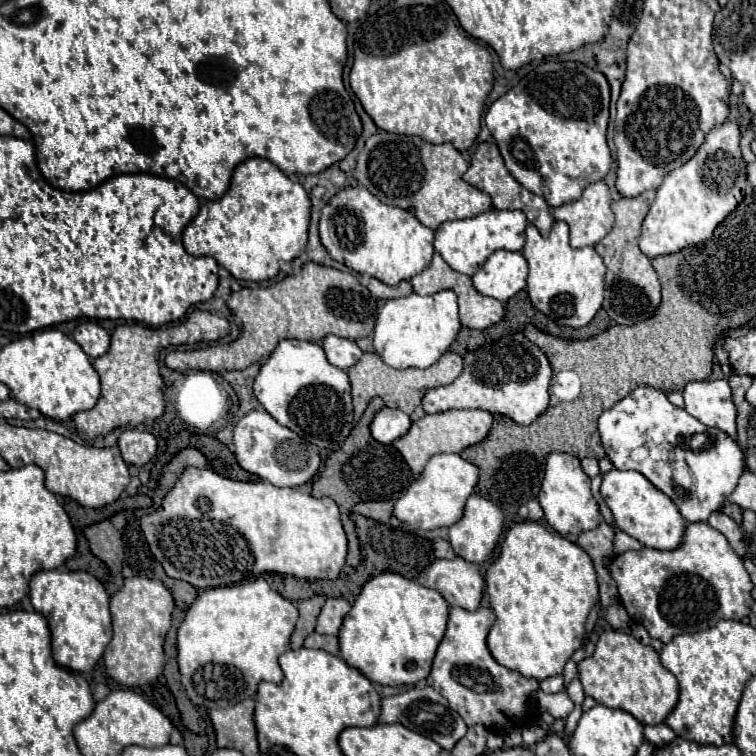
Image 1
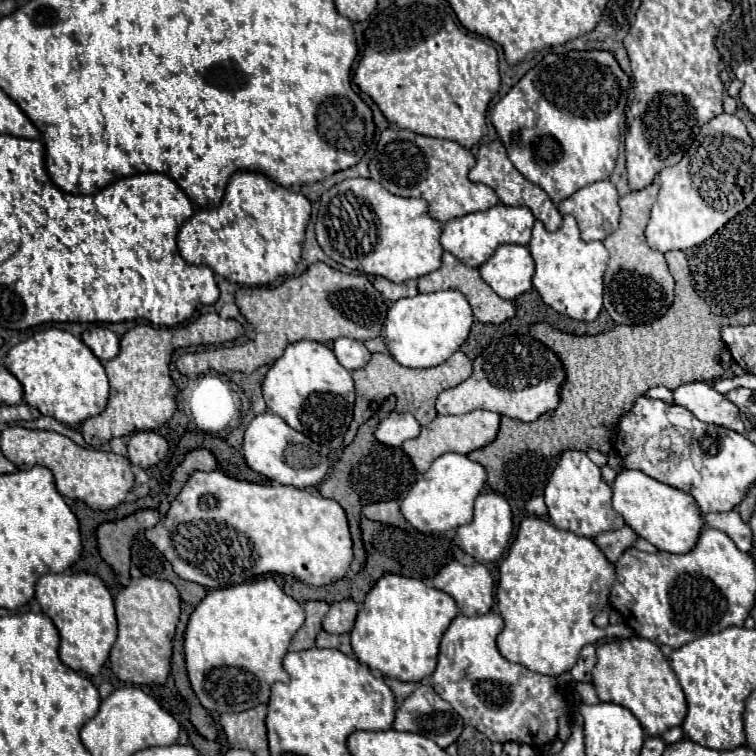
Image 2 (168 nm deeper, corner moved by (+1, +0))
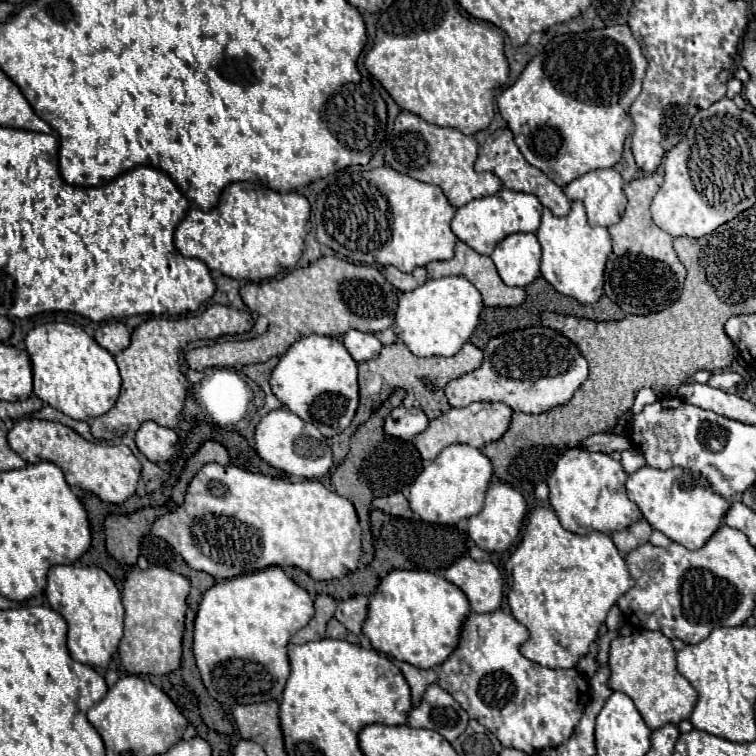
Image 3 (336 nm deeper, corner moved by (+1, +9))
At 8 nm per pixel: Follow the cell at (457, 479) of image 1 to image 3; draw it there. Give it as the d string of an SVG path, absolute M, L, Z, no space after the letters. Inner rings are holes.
M448 445L410 487L410 507L428 523L454 525L460 519L474 517L484 507L484 495L492 479L492 463L476 447Z

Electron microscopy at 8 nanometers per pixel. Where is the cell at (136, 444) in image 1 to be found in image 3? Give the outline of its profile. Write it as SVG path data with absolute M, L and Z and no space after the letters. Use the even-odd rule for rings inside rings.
M154 421L142 423L142 427L136 431L136 445L138 449L152 461L152 463L164 463L174 455L178 435L162 427Z

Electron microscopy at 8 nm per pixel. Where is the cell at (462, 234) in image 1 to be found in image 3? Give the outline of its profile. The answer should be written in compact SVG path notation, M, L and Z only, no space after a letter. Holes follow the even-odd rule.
M502 187L494 195L476 199L474 203L470 201L468 205L456 209L456 215L452 219L452 231L460 241L470 245L474 251L482 255L490 255L504 237L518 233L518 231L522 233L538 231L540 215L542 215L542 203L538 201L536 195L518 193L518 191L510 191Z

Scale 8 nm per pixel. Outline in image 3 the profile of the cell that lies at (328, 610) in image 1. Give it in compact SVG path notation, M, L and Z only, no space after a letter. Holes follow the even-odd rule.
M358 595L358 597L346 599L346 601L338 601L338 611L334 617L340 623L344 623L348 631L362 635L362 625L368 617L368 597Z

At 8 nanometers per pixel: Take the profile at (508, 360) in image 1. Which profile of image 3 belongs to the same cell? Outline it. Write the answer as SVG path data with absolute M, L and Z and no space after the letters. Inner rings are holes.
M528 327L490 339L482 367L450 381L446 397L452 407L466 407L474 401L502 401L514 411L546 413L568 403L586 377L588 363L570 339L548 327Z

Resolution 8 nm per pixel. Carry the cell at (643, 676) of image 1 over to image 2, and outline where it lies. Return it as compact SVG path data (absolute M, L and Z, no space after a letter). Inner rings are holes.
M644 638L602 642L596 648L598 662L592 670L592 684L602 702L614 702L628 708L642 724L648 736L660 736L680 726L686 716L686 698L682 686L660 648Z

